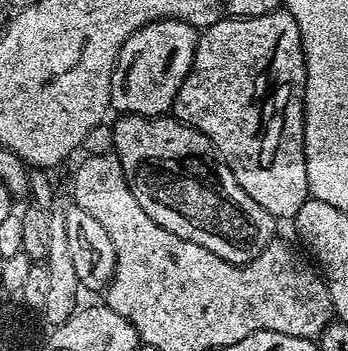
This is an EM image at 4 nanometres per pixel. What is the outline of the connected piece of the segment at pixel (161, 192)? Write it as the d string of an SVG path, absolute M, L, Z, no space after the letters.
M121 114L117 119L120 120L112 127L111 150L116 154L118 161L122 165L122 173L130 185L130 193L134 193L134 201L138 201L138 205L142 205L142 209L146 209L146 217L150 217L155 223L162 225L162 229L174 233L174 237L194 241L194 245L202 245L202 249L210 249L210 253L222 257L222 261L230 261L231 263L254 261L254 257L258 257L258 253L262 253L262 249L266 249L274 242L277 238L277 220L273 219L269 211L262 209L262 205L258 205L258 201L254 201L254 197L250 197L250 193L246 193L246 189L242 189L242 185L238 185L238 181L234 181L234 173L230 173L230 169L224 164L223 159L216 154L216 149L212 146L212 142L202 132L196 131L193 127L187 127L179 119L168 115Z

